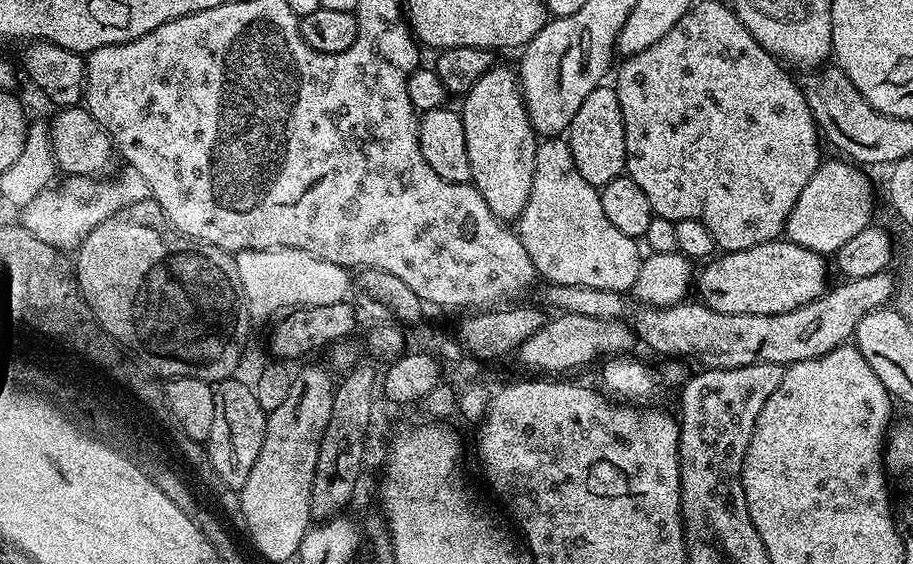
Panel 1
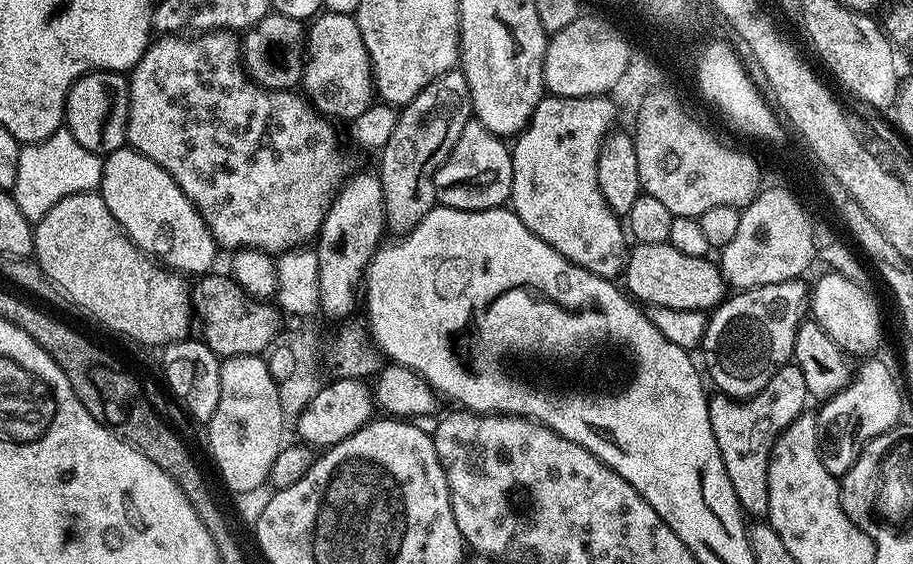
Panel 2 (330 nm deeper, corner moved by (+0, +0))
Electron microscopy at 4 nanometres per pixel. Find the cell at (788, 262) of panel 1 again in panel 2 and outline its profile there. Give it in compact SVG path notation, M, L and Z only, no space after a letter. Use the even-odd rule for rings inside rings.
M636 244L627 253L623 279L628 279L627 291L641 305L658 308L677 308L704 312L715 309L725 299L726 281L715 263L702 256L682 254L672 244Z

